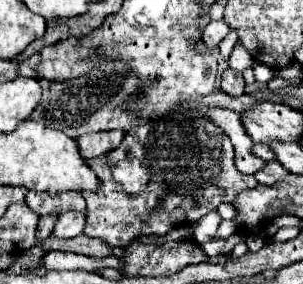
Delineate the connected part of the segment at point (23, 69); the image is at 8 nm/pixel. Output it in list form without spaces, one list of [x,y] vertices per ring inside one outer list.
[[[35,54],[32,57],[18,63],[18,71],[24,77],[39,77],[35,68],[40,62],[40,55]]]

